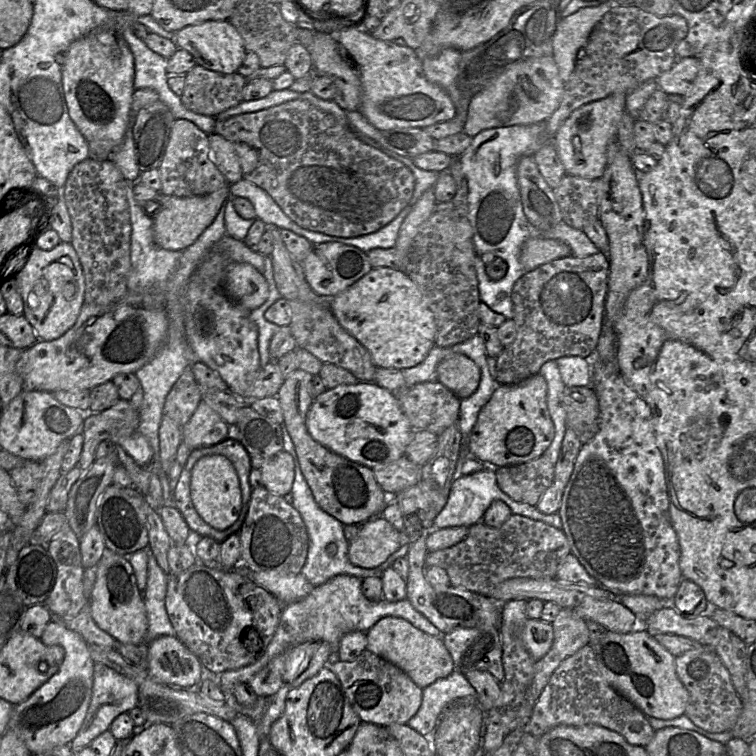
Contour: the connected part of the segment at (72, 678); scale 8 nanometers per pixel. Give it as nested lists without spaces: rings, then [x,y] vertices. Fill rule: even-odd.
[[[53,618],[40,639],[46,646],[62,646],[65,650],[63,662],[57,673],[14,707],[8,727],[18,734],[33,755],[57,746],[70,745],[79,732],[90,705],[94,675],[89,644],[61,620]]]

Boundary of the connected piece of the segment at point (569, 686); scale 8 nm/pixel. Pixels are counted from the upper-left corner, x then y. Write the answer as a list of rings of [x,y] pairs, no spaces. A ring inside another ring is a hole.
[[[591,644],[562,661],[553,672],[534,705],[525,732],[540,737],[560,725],[599,725],[619,733],[629,744],[642,747],[646,747],[655,734],[644,713],[605,680]]]

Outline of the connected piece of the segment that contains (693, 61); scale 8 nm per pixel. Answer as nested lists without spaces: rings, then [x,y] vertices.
[[[698,57],[678,58],[671,69],[656,78],[658,88],[666,94],[685,95],[692,87],[700,62]]]

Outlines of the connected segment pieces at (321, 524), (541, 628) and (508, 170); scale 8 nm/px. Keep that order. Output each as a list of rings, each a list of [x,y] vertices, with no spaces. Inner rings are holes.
[[[280,424],[283,432],[283,450],[289,453],[294,462],[295,476],[291,489],[293,496],[292,506],[300,514],[308,533],[309,547],[305,564],[300,574],[303,575],[314,587],[327,582],[338,575],[350,575],[360,578],[380,577],[385,569],[392,567],[393,562],[400,557],[407,557],[410,543],[404,542],[388,559],[380,566],[372,569],[360,568],[353,565],[348,559],[348,541],[344,537],[344,525],[333,516],[323,511],[316,503],[300,468],[293,441],[284,425]]]
[[[528,618],[522,631],[522,642],[529,654],[539,660],[550,650],[554,639],[552,623]]]
[[[546,123],[492,128],[473,137],[468,148],[458,157],[468,182],[468,219],[473,230],[473,244],[477,254],[474,265],[480,301],[506,319],[513,318],[513,286],[528,272],[520,262],[520,251],[528,238],[546,236],[561,240],[570,247],[571,255],[576,257],[586,257],[599,252],[583,229],[573,228],[562,220],[550,230],[541,232],[529,223],[524,214],[517,181],[518,162],[522,157],[533,156],[547,143],[552,143],[553,138],[546,132]],[[487,252],[493,253],[507,264],[507,271],[502,279],[495,281],[487,276],[485,264],[480,258],[480,255]]]

